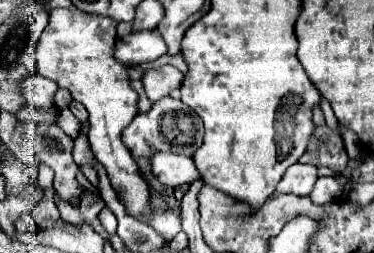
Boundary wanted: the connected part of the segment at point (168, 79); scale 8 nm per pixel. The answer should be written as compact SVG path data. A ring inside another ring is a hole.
M161 66L147 70L143 76L145 92L151 102L161 100L163 96L169 96L173 90L177 90L183 82L183 74L175 66Z

